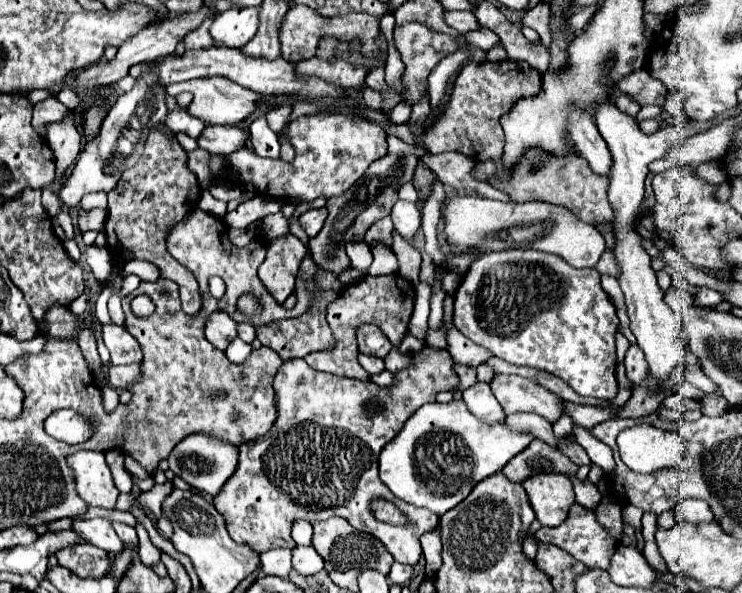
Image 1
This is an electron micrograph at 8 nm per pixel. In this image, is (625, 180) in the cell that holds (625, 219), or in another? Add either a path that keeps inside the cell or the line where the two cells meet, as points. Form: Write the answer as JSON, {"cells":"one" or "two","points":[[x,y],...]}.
{"cells":"one","points":[[626,199]]}

